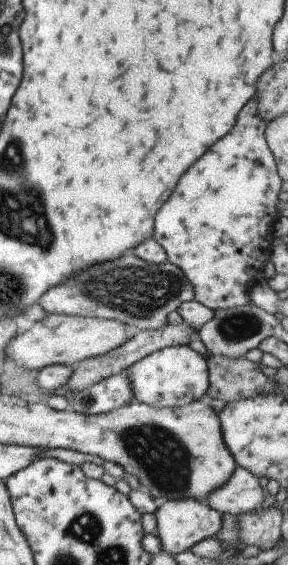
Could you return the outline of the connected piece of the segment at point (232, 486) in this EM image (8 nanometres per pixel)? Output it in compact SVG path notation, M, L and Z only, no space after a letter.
M237 467L231 479L217 491L209 493L204 501L223 515L237 516L255 511L267 495L258 477L247 469Z

